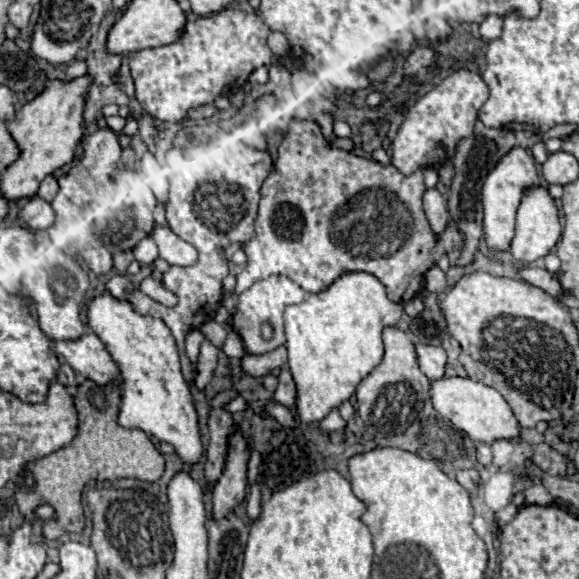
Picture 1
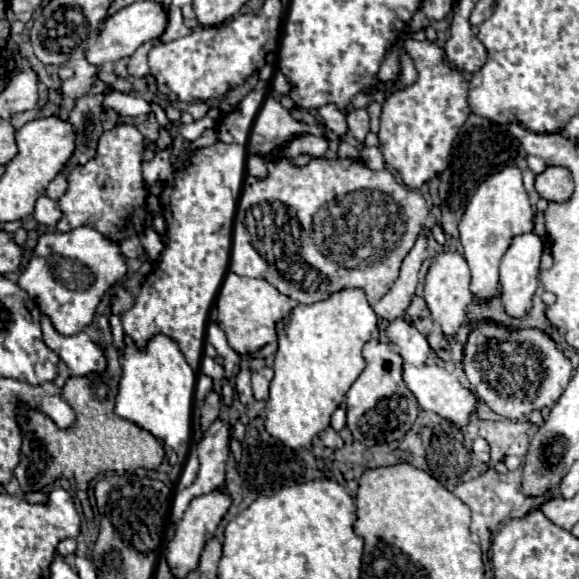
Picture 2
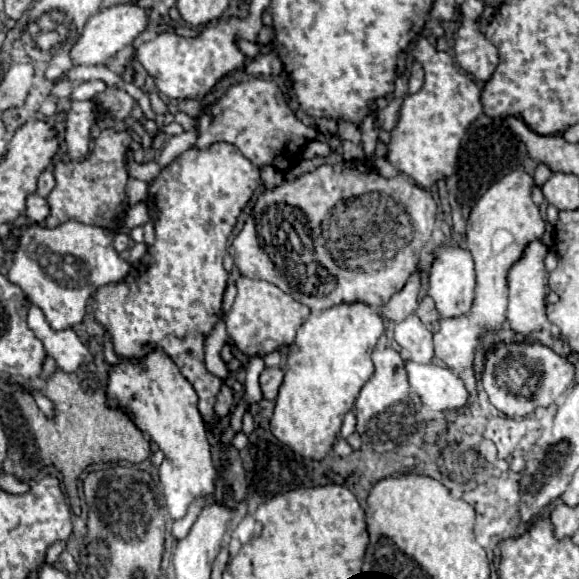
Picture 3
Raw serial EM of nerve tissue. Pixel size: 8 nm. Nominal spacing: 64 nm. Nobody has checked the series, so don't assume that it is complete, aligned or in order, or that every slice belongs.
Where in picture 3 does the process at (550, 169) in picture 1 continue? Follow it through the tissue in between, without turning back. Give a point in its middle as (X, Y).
(563, 191)

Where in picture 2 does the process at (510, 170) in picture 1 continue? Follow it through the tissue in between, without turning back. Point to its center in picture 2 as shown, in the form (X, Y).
(499, 211)

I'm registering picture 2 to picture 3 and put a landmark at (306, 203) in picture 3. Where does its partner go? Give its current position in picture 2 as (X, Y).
(297, 201)

